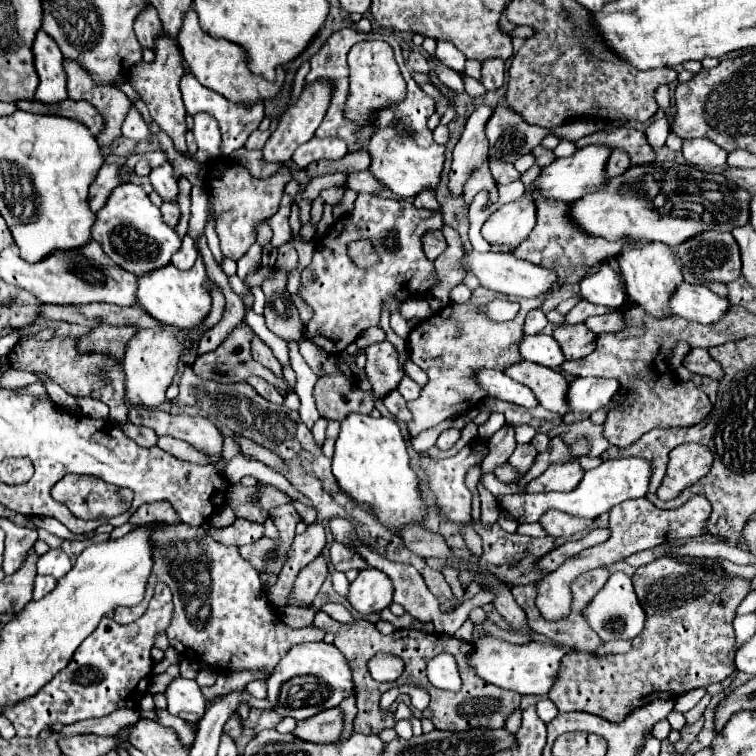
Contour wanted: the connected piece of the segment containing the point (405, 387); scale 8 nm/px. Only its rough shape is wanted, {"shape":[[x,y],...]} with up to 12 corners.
{"shape":[[404,376],[398,384],[398,392],[406,398],[418,398],[420,386]]}

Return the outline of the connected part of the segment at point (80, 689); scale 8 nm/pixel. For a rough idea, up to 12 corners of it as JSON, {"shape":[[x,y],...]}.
{"shape":[[160,582],[142,618],[104,616],[38,694],[2,708],[36,738],[138,710],[150,648],[174,604]]}

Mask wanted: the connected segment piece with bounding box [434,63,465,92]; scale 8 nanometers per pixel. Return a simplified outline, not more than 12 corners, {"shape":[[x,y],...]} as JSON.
{"shape":[[436,64],[434,70],[443,84],[458,92],[465,91],[457,72]]}

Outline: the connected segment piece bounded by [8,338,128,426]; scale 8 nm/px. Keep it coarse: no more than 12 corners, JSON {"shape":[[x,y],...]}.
{"shape":[[76,338],[22,340],[14,368],[46,372],[72,396],[108,404],[128,422],[124,372],[104,354],[80,352]]}

